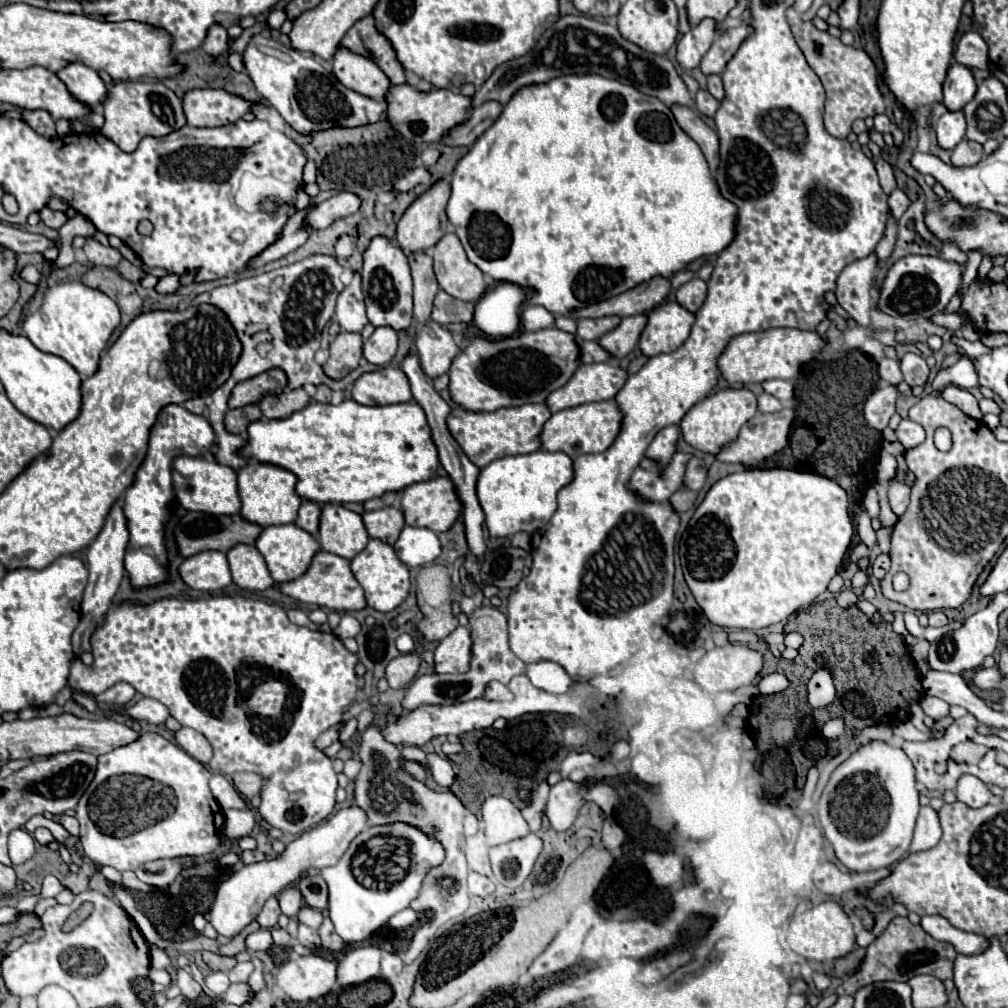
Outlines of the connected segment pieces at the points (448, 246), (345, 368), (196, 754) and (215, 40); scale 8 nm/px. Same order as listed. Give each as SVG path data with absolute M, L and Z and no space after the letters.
M445 234L433 248L431 256L435 260L435 274L439 286L465 302L477 302L487 284L483 272L469 262L463 244L455 234Z
M339 332L337 338L329 346L329 360L325 362L323 370L329 378L343 378L351 370L359 366L359 360L363 356L363 338L357 332Z
M179 728L179 730L175 732L175 740L177 740L177 744L179 744L189 756L193 756L195 760L199 760L201 764L207 764L207 762L211 760L211 754L213 754L211 744L209 744L207 738L205 738L203 734L199 734L197 730L193 730L193 728Z
M211 26L207 30L207 38L203 42L203 50L211 56L219 56L223 50L227 50L227 30L223 26Z

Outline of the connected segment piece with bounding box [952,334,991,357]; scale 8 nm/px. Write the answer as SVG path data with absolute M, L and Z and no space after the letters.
M954 335L952 341L961 347L969 357L977 357L982 354L991 352L991 349L986 347L980 340L970 342L962 338L960 335Z

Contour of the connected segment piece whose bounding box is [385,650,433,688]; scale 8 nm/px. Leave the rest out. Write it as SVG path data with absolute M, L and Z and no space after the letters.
M433 650L411 652L411 654L401 654L393 658L385 668L385 680L389 688L403 688L405 684L409 684L415 678L421 660L425 660L427 664L433 664Z

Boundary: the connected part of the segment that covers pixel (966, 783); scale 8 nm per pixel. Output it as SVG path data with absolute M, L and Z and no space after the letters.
M963 774L957 782L957 788L955 788L955 794L957 794L957 800L965 802L967 806L971 808L979 808L979 806L985 806L989 800L991 800L991 790L989 786L975 778L973 774Z

